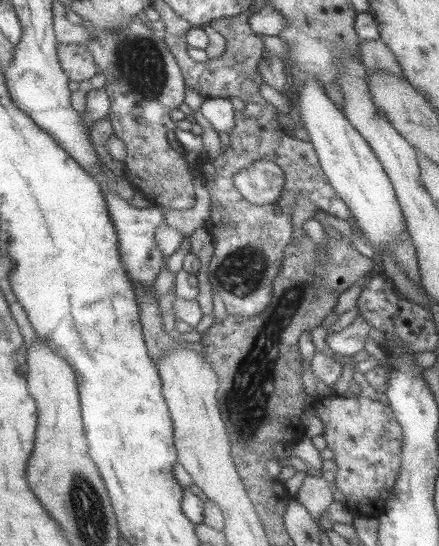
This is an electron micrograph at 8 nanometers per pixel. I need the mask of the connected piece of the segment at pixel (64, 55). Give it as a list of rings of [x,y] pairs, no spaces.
[[[61,43],[58,45],[58,53],[71,81],[79,83],[89,80],[100,70],[94,54],[85,43]]]

